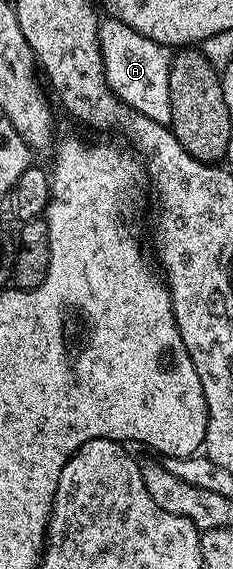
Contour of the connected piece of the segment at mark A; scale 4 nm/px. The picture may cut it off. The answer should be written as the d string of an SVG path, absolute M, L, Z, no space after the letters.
M131 33L128 38L127 45L111 45L103 49L103 70L111 92L141 115L170 126L169 71L172 50L166 45L156 45L140 33Z

